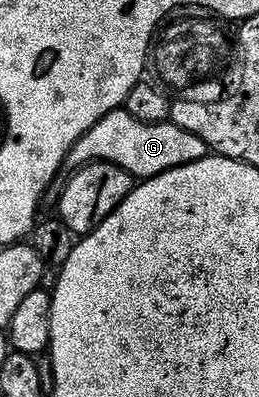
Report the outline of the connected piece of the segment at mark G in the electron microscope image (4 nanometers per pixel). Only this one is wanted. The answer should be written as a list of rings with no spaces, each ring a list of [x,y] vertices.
[[[118,108],[107,112],[75,144],[66,154],[64,165],[69,168],[86,166],[89,162],[110,162],[119,168],[123,168],[134,179],[144,180],[153,178],[156,174],[167,172],[176,166],[182,166],[188,162],[194,162],[206,157],[207,148],[199,136],[187,132],[187,128],[179,128],[179,124],[170,122],[144,122],[135,120],[131,112],[124,108]]]

